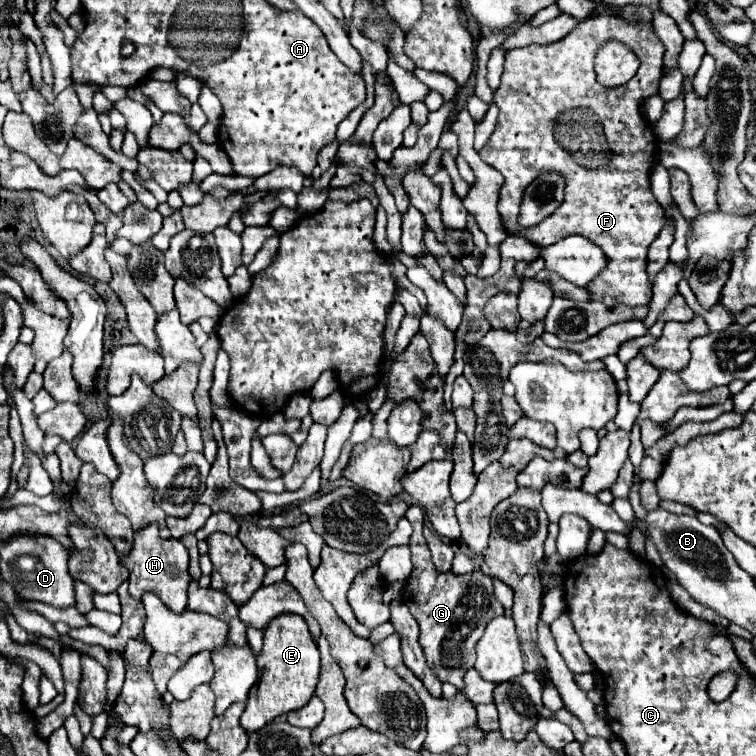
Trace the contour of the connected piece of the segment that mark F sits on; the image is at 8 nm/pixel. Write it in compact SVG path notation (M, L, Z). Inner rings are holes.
M612 12L592 16L590 20L578 24L560 42L548 46L532 44L526 48L506 52L502 82L500 88L494 92L494 104L498 106L498 122L486 146L478 152L486 164L494 166L504 176L498 210L508 234L522 234L538 248L550 246L566 236L578 234L602 248L608 264L596 278L590 280L586 288L590 292L590 300L602 302L608 308L616 304L644 306L652 298L652 284L646 272L648 248L658 238L668 218L664 208L650 192L650 172L654 166L656 136L652 132L652 126L646 124L646 118L642 116L642 104L646 98L658 94L658 84L662 78L662 58L664 44L654 34L654 28L648 26L648 22L628 22L618 14L612 16ZM608 40L628 44L640 58L638 74L624 86L604 88L596 82L594 54ZM542 172L556 172L566 180L564 202L556 208L552 216L536 224L534 228L520 230L516 220L522 194L528 188L528 184L534 182Z

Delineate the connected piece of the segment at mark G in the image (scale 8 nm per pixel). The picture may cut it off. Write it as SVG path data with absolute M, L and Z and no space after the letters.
M410 506L406 512L406 518L410 520L414 532L410 536L410 552L412 552L412 564L414 570L406 582L404 590L404 604L410 608L412 616L416 618L420 626L420 646L424 650L426 662L432 668L432 672L442 680L450 682L456 688L464 686L464 674L470 670L476 662L476 642L480 640L486 620L504 614L502 604L494 598L492 592L492 580L484 576L482 572L472 572L470 576L454 576L452 572L440 574L436 572L430 550L426 546L426 540L422 536L422 524L424 524L424 512L418 506Z

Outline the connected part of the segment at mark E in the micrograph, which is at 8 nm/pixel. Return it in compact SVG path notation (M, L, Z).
M280 614L266 626L264 646L256 656L258 662L258 682L250 690L246 710L240 718L244 730L254 732L272 722L280 714L288 714L308 704L314 696L314 688L318 684L320 674L320 654L310 636L306 620L298 614Z

